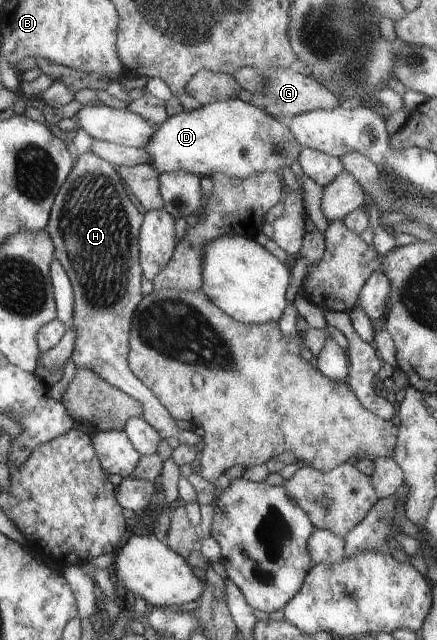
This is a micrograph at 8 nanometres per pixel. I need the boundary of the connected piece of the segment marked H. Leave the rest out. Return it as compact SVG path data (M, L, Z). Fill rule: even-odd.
M91 152L81 154L79 161L71 170L70 177L66 179L55 196L50 225L45 229L53 239L54 254L66 268L74 286L74 317L71 329L74 330L76 338L71 361L77 369L91 370L102 376L107 383L138 399L145 407L142 418L147 420L163 439L175 437L181 444L195 446L201 443L201 440L205 441L205 438L202 439L202 432L200 438L198 430L181 429L167 411L166 406L131 371L128 364L132 319L143 299L141 281L143 281L144 275L141 275L142 267L139 267L140 245L137 245L137 235L139 235L143 220L141 211L129 199L127 189L121 183L115 167Z

